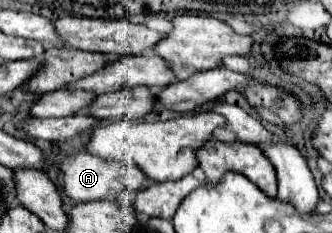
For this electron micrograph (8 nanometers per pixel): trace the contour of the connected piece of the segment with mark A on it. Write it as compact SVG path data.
M81 151L77 155L71 155L61 165L63 171L63 189L65 193L75 201L99 201L99 199L111 199L115 201L121 193L137 193L139 189L145 189L151 179L143 177L141 169L135 169L135 165L125 167L119 165L119 161L103 161L103 157L95 157L87 151Z

